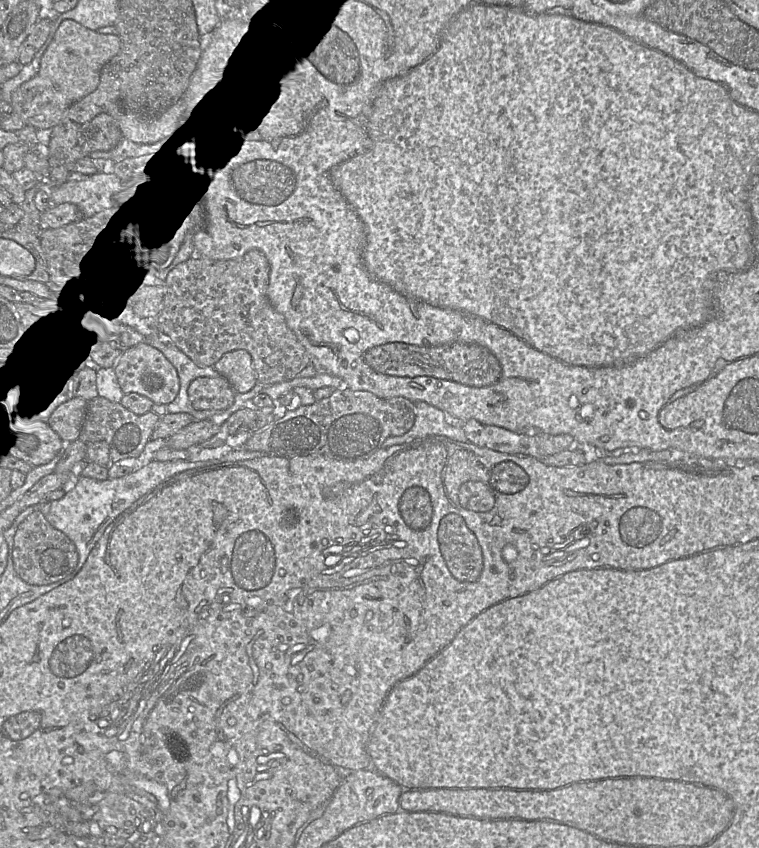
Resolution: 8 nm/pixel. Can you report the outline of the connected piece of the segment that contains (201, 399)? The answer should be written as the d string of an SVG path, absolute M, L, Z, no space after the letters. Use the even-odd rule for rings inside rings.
M199 377L188 388L188 397L196 410L226 410L235 401L235 390L227 379L216 377Z

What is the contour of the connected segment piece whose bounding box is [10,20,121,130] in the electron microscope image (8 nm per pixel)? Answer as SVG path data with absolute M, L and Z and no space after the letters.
M63 21L42 57L38 74L13 92L11 109L27 126L53 129L74 103L98 87L103 67L119 53L120 47L118 35L100 34L75 21Z

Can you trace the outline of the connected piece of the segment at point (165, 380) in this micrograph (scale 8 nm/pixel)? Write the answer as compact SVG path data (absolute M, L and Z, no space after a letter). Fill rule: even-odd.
M146 342L120 352L113 365L113 371L124 394L137 393L147 397L154 404L168 405L179 393L180 380L177 370L161 351Z

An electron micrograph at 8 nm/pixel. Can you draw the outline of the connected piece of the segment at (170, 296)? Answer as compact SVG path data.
M249 250L243 256L230 260L186 257L176 263L160 281L159 311L155 323L159 331L169 338L169 342L200 367L213 367L225 353L242 349L252 357L258 382L273 385L292 380L312 363L311 355L288 327L283 314L270 303L267 295L269 276L269 261L259 250Z

